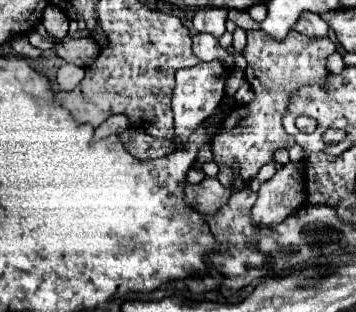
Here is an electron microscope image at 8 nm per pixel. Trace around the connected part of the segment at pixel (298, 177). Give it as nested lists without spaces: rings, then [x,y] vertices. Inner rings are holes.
[[[287,162],[275,176],[261,184],[253,206],[253,222],[275,226],[289,214],[295,214],[305,202],[303,162]]]

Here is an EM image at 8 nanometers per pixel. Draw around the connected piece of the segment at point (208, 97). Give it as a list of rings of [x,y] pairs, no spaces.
[[[199,62],[193,68],[183,68],[177,72],[177,84],[173,90],[173,116],[175,116],[175,136],[177,136],[177,148],[183,148],[187,144],[189,134],[193,134],[195,128],[199,128],[199,124],[203,124],[205,118],[209,118],[217,106],[221,104],[223,96],[225,96],[225,82],[229,78],[229,68],[219,62]]]

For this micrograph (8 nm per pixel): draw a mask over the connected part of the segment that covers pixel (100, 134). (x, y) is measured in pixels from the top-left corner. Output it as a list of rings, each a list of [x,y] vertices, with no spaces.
[[[119,114],[119,116],[111,116],[107,122],[103,122],[97,130],[95,130],[95,138],[105,138],[109,134],[123,134],[129,128],[129,120],[127,116]]]

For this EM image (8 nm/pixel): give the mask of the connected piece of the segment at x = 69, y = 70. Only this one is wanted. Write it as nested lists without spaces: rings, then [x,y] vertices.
[[[65,64],[57,72],[57,84],[61,90],[73,90],[85,76],[85,68],[75,64]]]

